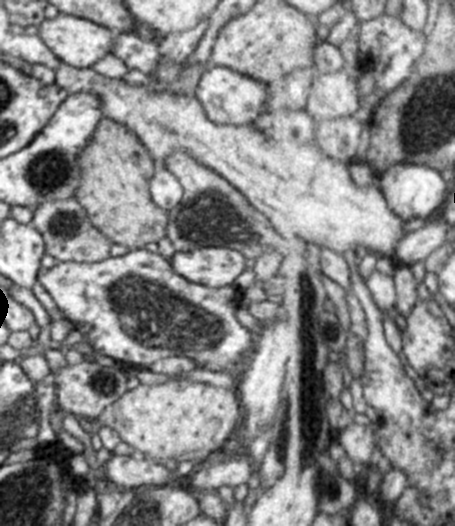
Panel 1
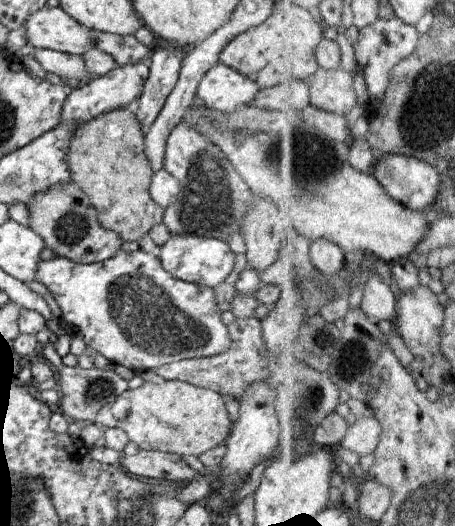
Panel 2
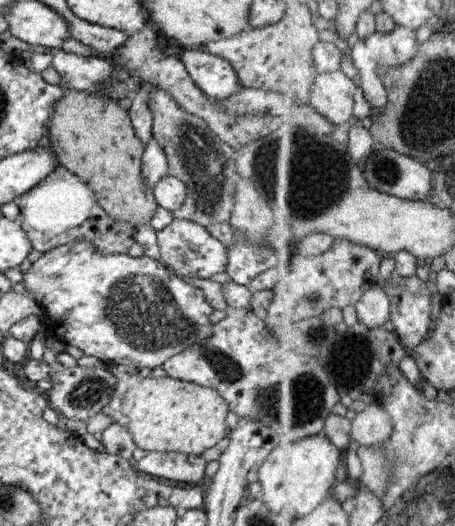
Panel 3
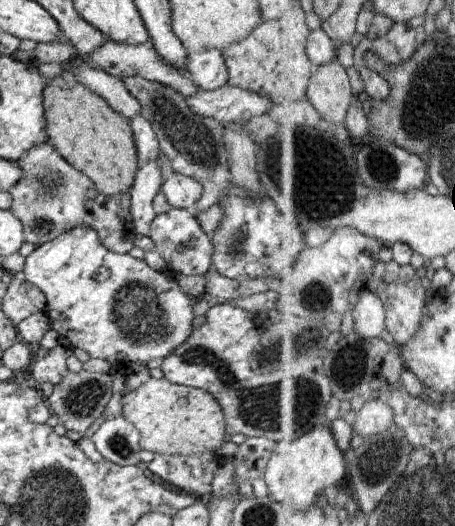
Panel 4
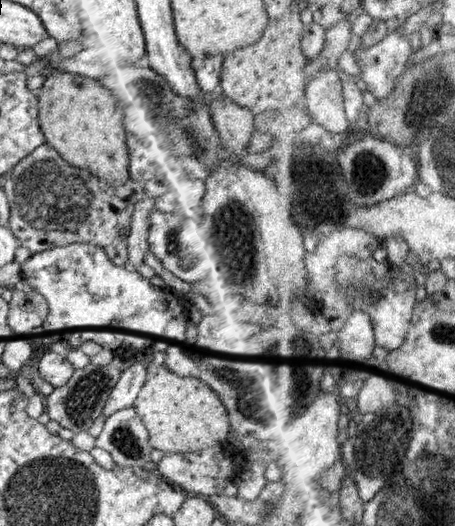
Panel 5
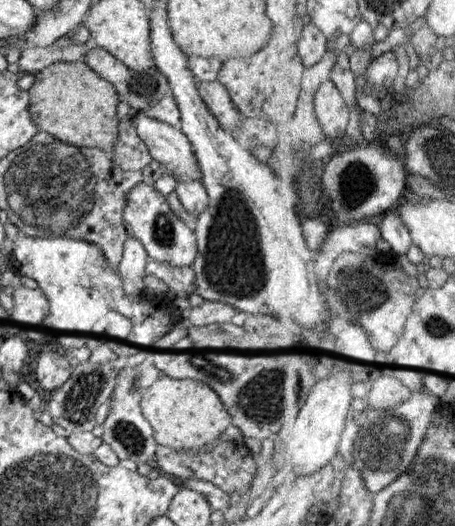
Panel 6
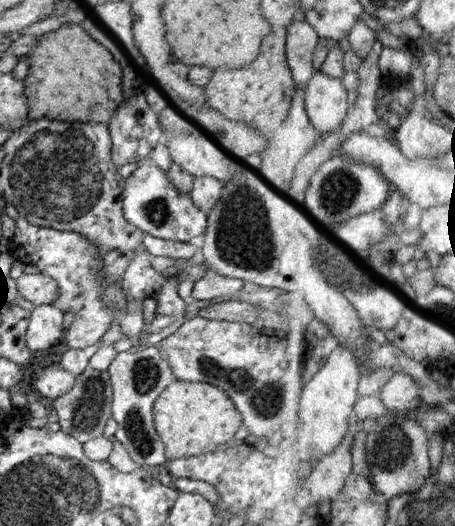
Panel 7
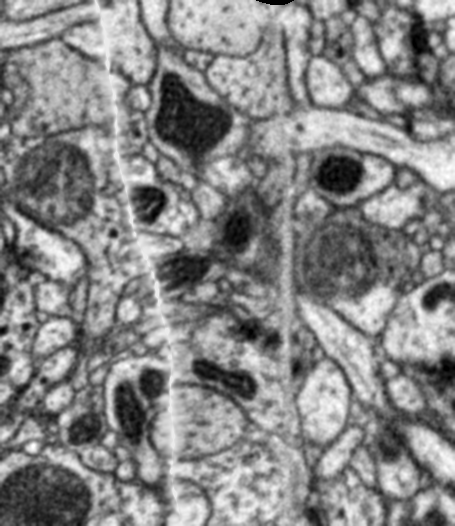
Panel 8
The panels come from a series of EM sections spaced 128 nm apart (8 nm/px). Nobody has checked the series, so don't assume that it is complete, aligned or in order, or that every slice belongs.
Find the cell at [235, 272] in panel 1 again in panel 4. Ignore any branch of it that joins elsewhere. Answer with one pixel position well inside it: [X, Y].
[179, 239]

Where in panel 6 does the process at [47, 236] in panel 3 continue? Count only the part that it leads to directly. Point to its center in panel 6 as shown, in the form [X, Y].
[48, 188]

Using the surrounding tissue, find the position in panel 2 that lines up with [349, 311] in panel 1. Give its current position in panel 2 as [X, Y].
[348, 315]

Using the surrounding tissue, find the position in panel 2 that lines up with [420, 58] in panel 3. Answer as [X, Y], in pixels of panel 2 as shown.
[419, 52]

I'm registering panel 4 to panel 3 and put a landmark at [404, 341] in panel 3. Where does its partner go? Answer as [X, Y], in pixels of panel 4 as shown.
[402, 342]

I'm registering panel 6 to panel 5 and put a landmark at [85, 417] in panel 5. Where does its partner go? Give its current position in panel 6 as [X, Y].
[82, 414]

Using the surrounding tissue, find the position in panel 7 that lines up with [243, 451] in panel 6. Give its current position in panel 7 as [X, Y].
[246, 452]

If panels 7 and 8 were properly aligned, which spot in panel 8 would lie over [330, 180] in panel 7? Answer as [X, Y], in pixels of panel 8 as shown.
[339, 162]

